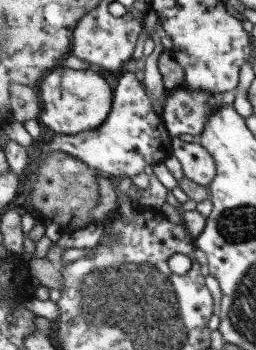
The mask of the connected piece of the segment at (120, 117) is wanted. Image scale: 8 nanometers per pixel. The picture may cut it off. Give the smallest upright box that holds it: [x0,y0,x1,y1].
[41,72,171,177]

